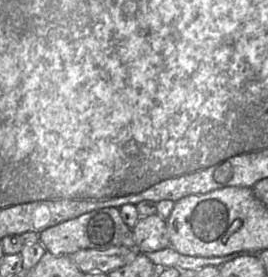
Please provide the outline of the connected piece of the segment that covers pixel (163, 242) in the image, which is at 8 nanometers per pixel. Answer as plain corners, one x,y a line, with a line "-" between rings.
158,214
140,217
132,231
136,250
140,253
155,252
170,246
167,223

